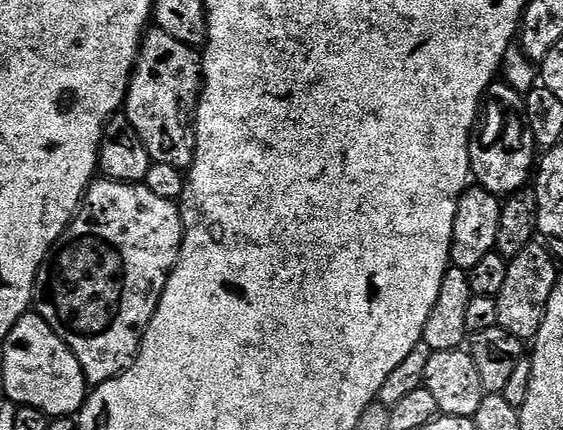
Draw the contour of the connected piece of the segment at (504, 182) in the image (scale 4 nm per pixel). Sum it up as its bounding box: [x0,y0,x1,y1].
[468,86,538,198]

